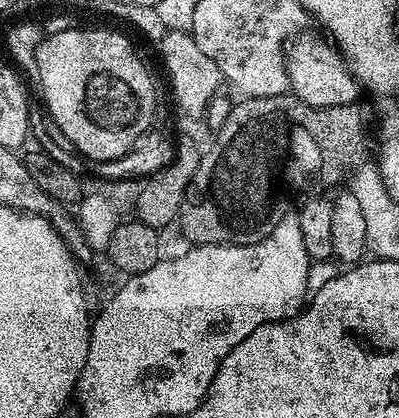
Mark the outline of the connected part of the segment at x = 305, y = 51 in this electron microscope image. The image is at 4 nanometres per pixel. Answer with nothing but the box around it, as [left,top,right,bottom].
[285,31,361,107]

